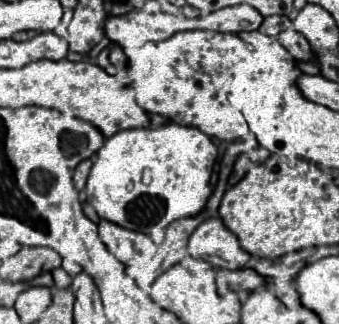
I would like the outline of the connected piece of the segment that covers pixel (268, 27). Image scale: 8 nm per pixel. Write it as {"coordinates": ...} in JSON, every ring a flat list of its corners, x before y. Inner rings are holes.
{"coordinates":[[268,16,268,18,264,18,260,32,268,34,268,36,278,36,284,28,290,28,290,24,292,22,288,16]]}

